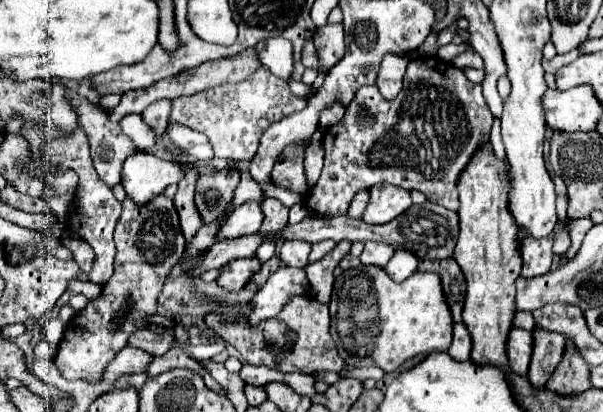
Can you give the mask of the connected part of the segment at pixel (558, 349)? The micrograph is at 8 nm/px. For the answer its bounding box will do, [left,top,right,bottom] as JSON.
[528,330,564,388]

